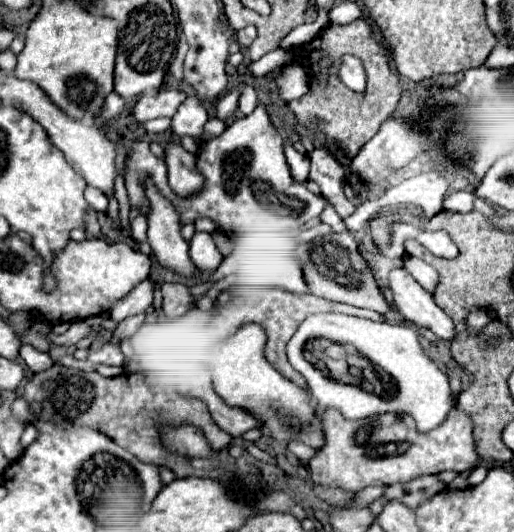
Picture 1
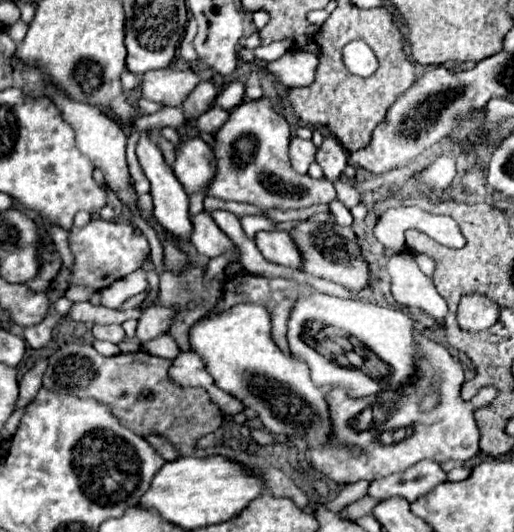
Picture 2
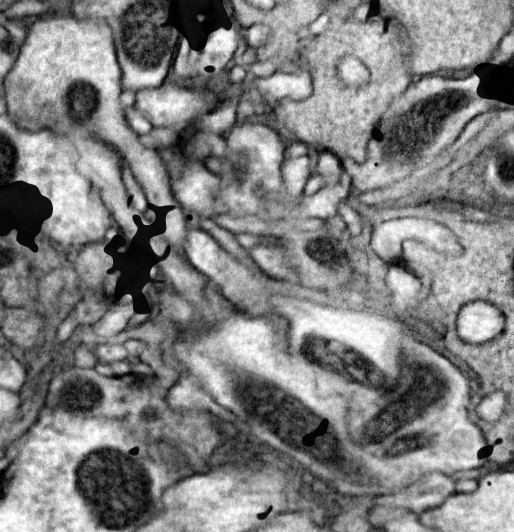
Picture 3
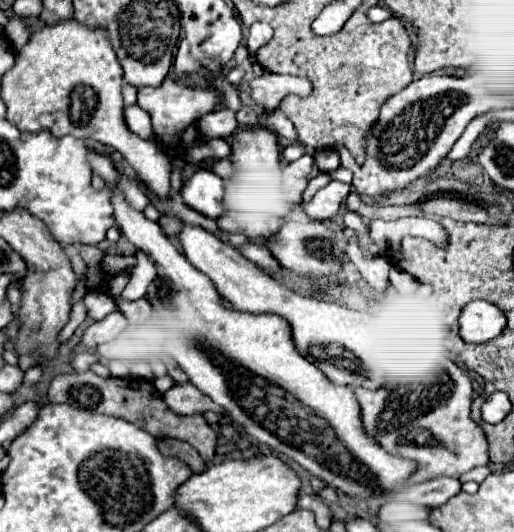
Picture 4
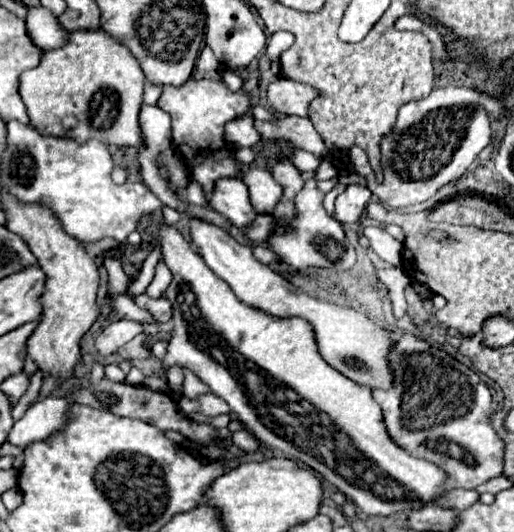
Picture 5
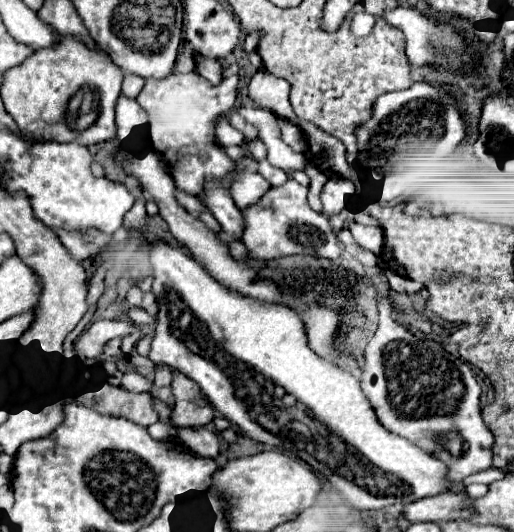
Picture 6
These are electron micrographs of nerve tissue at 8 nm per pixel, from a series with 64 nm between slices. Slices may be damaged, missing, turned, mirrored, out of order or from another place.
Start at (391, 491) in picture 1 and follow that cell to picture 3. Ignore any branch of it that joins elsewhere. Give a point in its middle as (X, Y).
(433, 490)

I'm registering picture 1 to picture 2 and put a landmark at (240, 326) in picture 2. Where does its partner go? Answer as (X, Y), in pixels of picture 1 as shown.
(241, 343)

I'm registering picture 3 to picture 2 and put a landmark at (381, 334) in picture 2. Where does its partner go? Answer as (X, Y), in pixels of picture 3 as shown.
(382, 346)

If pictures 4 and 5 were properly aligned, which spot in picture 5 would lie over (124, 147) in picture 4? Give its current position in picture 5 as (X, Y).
(144, 150)

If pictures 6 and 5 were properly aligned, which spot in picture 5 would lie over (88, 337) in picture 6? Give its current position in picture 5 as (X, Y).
(104, 339)

